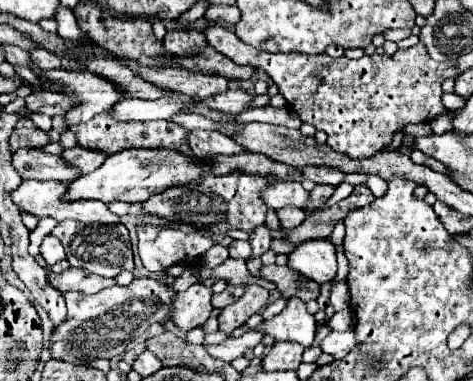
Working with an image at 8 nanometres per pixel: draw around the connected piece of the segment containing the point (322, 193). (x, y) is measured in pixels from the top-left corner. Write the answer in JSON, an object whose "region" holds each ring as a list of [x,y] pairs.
{"region":[[[316,185],[316,187],[310,191],[310,193],[314,195],[314,203],[310,203],[310,207],[306,207],[306,211],[324,205],[324,203],[328,201],[328,197],[332,197],[334,191],[336,191],[336,187],[332,187],[332,185]]]}

